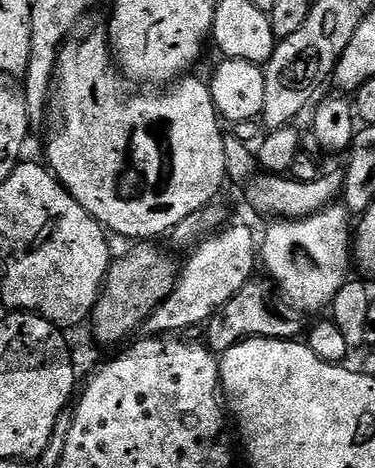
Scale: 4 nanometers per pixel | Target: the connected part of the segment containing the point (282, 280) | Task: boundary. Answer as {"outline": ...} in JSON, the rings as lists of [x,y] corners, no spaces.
{"outline":[[[336,203],[336,205],[331,205],[328,209],[323,209],[320,213],[316,211],[309,212],[308,215],[300,217],[298,219],[279,219],[267,229],[267,234],[261,237],[261,265],[267,268],[266,276],[270,278],[273,282],[274,288],[277,290],[278,296],[287,304],[290,309],[295,310],[296,313],[300,315],[308,315],[307,313],[319,313],[330,306],[332,299],[337,295],[337,291],[341,291],[341,287],[344,283],[349,280],[349,273],[347,273],[347,268],[352,268],[353,265],[353,225],[349,222],[349,214],[342,204]]]}

